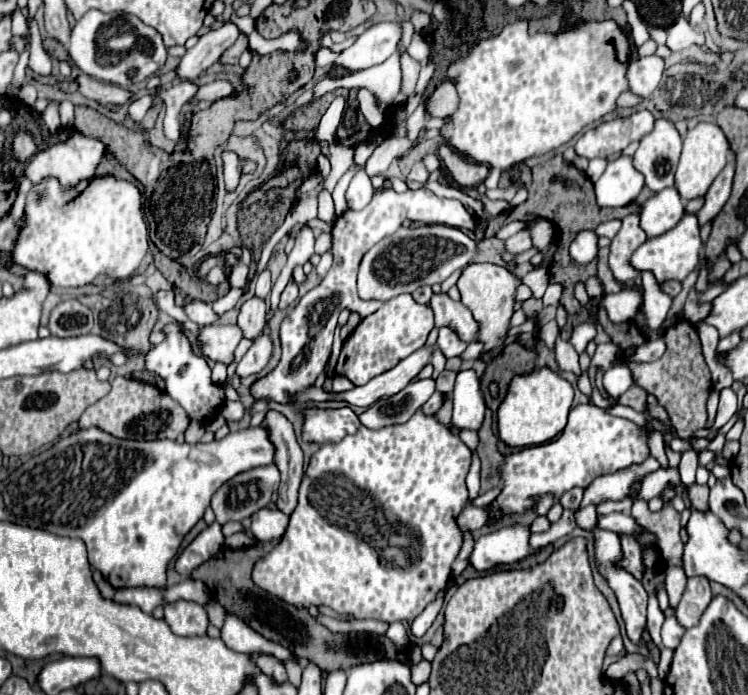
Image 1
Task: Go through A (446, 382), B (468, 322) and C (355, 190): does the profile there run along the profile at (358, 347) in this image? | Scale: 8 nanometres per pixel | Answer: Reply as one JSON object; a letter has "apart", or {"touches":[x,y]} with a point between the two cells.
{"A":"apart","B":{"touches":[433,314]},"C":"apart"}

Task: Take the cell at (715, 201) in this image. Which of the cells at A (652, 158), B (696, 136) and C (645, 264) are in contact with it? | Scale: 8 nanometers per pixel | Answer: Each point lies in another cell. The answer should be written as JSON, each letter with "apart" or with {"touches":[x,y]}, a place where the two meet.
{"A":"apart","B":{"touches":[718,174]},"C":{"touches":[697,221]}}

